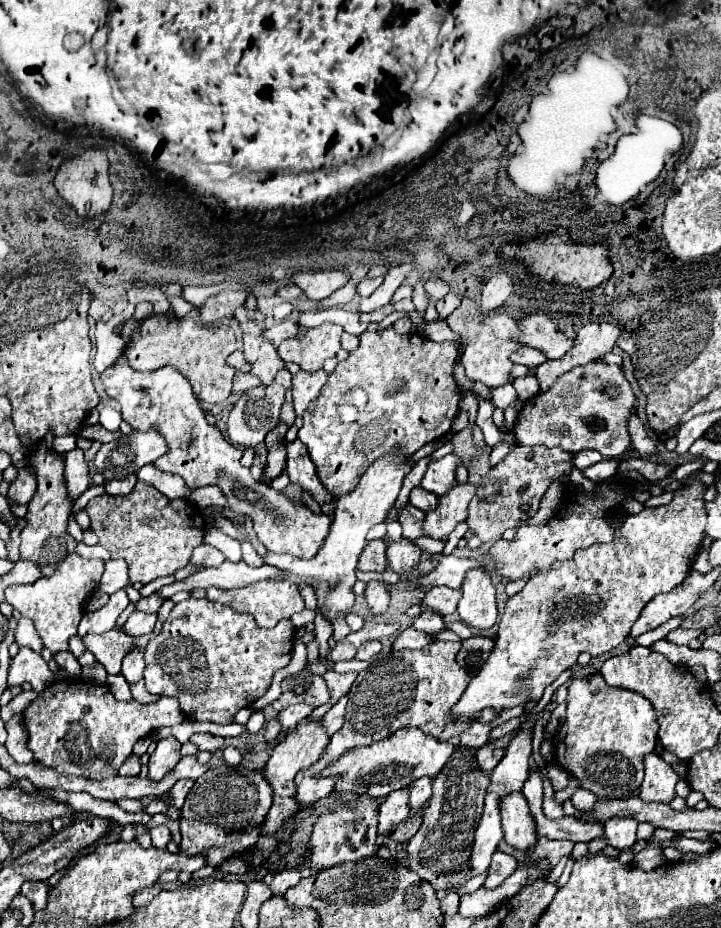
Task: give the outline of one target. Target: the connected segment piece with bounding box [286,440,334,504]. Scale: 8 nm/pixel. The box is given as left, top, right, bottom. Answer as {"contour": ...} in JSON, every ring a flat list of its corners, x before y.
{"contour":[[296,440,292,444,288,444,288,458,286,458,286,472,290,476,290,480,294,484,298,484,302,490,310,492,312,498,318,504,326,504,326,502,334,502,334,494,326,492,324,484,318,480,314,462,308,456,306,446]]}

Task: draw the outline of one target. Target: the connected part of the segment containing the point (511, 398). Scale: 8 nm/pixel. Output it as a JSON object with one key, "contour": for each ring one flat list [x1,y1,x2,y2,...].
{"contour":[[510,382,504,384,502,388,492,390,492,404,498,406,498,408,508,408,510,404,516,404,516,412,522,410,522,402,518,400,516,390,514,390,514,386]]}

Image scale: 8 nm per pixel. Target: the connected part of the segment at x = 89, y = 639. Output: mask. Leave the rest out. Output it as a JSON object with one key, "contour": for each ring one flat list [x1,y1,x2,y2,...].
{"contour":[[160,624,154,628,154,632,144,636,128,636,122,630,112,628,104,634,90,634,82,642,84,646,96,656,96,660,106,668,108,674,120,674,122,658,134,650,144,650,148,642,158,636]]}

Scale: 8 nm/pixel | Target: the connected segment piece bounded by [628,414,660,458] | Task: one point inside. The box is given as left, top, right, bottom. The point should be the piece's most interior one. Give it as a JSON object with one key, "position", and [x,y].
{"position":[641,442]}

